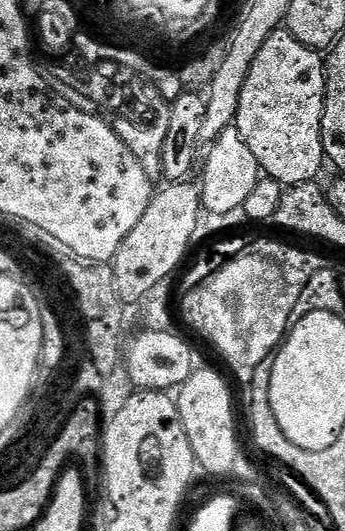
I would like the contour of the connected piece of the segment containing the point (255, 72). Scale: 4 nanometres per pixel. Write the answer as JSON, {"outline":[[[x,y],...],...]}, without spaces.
{"outline":[[[279,29],[264,41],[264,49],[256,53],[244,93],[240,93],[240,109],[236,126],[244,145],[252,149],[259,168],[283,188],[313,183],[322,171],[326,150],[322,140],[322,118],[326,100],[326,65],[315,48],[296,41],[294,34]]]}

